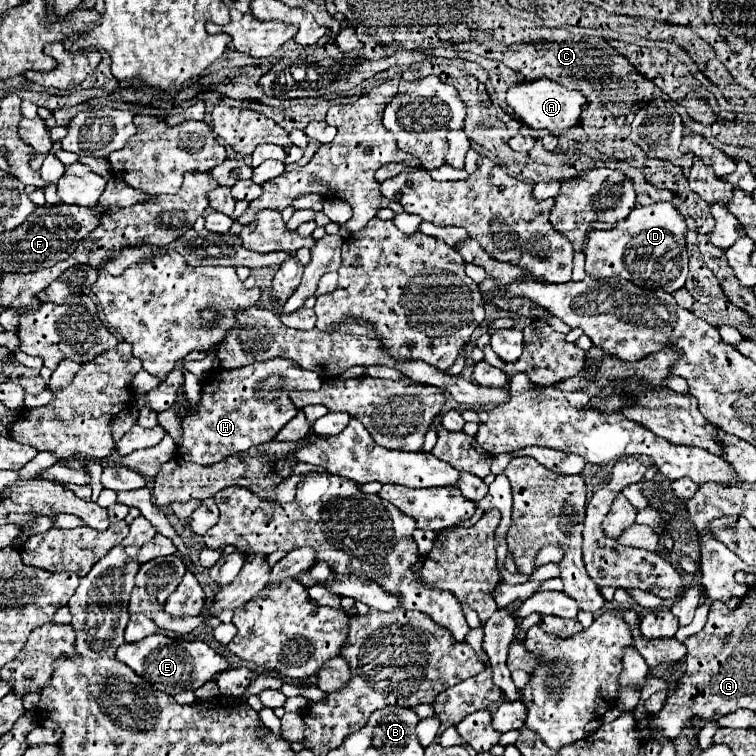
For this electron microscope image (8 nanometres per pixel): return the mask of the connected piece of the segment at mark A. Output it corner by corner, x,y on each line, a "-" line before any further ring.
538,79
538,81
524,81
516,83
506,93
508,105
514,109
514,113
532,129
548,129
554,137
560,137
566,133
566,129
580,123
580,113
586,103
584,95
580,91
570,91
550,79

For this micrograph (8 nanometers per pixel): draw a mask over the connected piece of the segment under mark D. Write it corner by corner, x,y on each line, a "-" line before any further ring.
654,203
636,207
624,221
618,221
610,231
590,231
586,241
586,275
594,279
618,277
642,289
662,289
674,293
684,287
688,273
686,253
686,223
670,203

